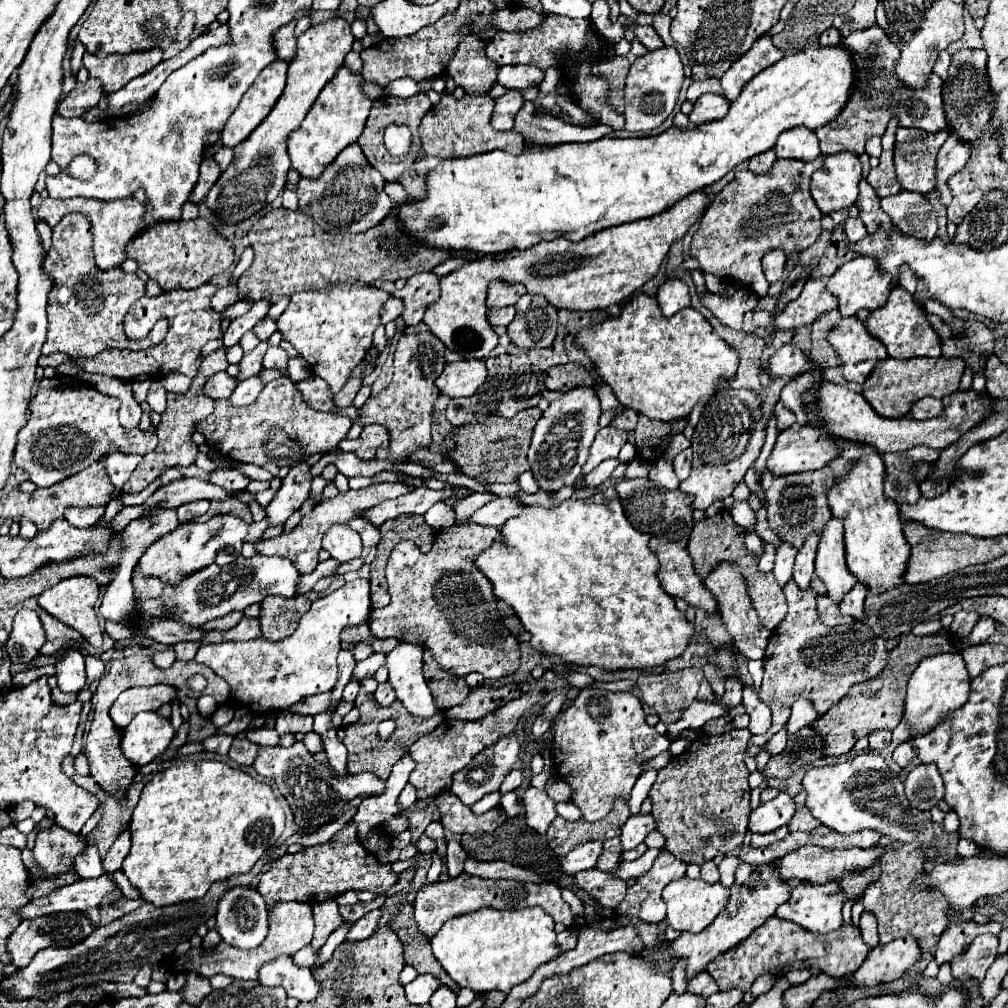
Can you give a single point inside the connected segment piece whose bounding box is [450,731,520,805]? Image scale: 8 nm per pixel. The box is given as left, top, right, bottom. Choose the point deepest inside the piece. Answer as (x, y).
(484, 774)

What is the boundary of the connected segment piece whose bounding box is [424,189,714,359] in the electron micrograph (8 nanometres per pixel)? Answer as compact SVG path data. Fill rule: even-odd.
M700 189L658 215L608 227L576 243L568 239L552 239L524 251L510 251L470 261L462 269L440 277L442 295L438 303L432 303L426 309L424 323L462 359L486 359L498 345L498 335L486 319L486 291L492 279L522 277L528 293L544 295L558 309L594 311L616 305L658 273L670 245L688 233L712 199L712 193Z

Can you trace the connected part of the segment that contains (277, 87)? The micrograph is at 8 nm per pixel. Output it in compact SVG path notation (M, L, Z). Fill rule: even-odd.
M276 59L270 67L266 67L266 71L262 71L262 75L258 75L258 83L246 91L222 129L222 141L226 147L242 143L266 119L286 85L286 69L288 63Z

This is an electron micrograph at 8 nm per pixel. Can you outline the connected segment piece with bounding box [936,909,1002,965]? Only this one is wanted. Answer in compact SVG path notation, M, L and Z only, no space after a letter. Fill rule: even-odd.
M948 909L946 919L948 919L948 927L940 935L940 941L936 945L938 965L950 961L954 955L960 955L972 943L974 937L984 935L984 933L998 935L1002 929L1002 925L996 921L988 921L988 923L976 923L972 919L964 921L962 915L958 911L952 911L952 909Z

